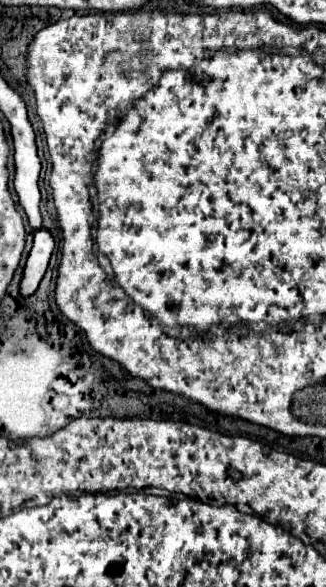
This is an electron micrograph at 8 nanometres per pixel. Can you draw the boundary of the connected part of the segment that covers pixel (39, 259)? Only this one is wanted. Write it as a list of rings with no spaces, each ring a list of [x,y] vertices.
[[[39,229],[35,233],[33,249],[29,253],[29,259],[27,259],[27,265],[23,271],[23,279],[21,279],[21,297],[31,297],[37,291],[37,287],[49,267],[53,245],[55,245],[53,237],[49,235],[47,229]]]

